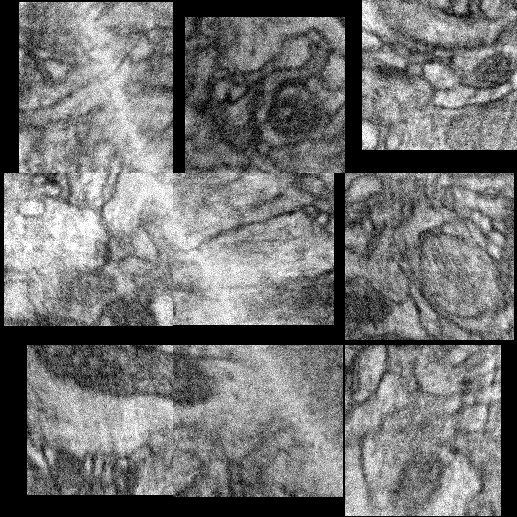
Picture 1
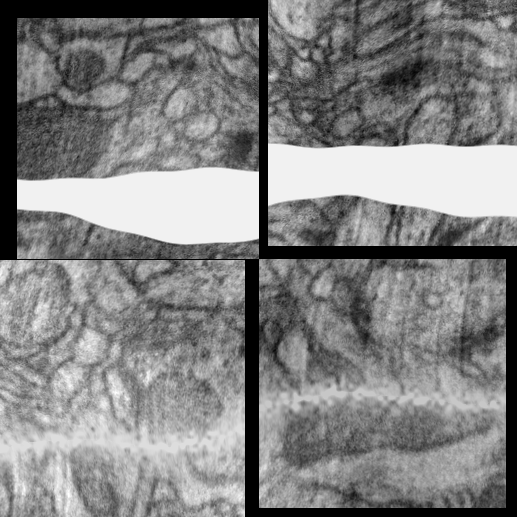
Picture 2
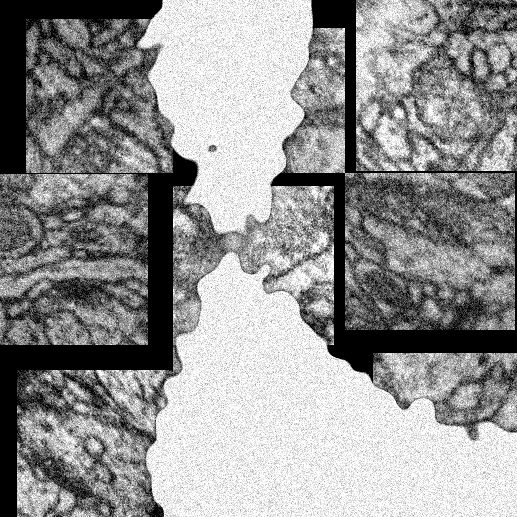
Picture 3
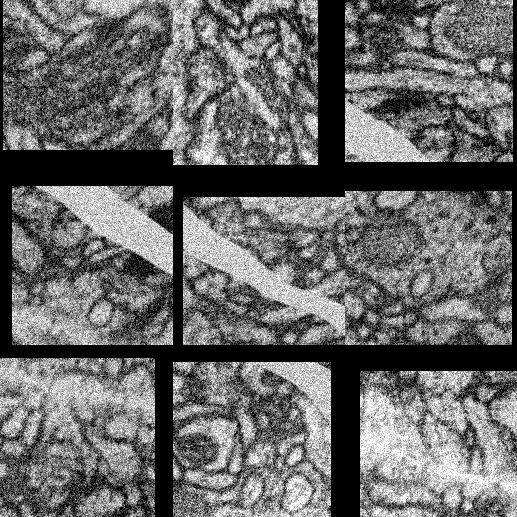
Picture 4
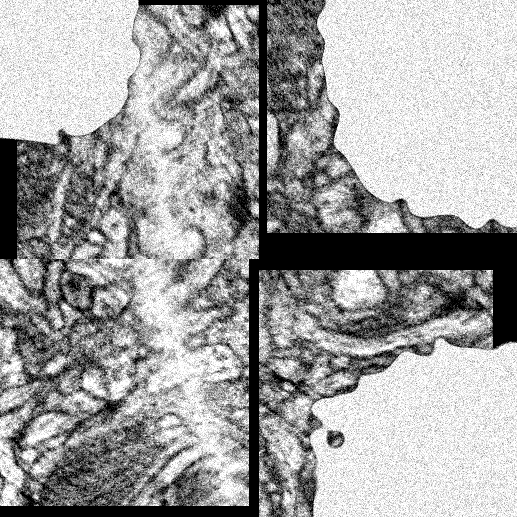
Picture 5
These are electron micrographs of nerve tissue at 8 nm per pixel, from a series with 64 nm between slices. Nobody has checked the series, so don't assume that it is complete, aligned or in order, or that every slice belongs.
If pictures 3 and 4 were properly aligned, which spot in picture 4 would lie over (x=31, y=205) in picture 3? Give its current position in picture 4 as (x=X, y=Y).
(x=440, y=0)

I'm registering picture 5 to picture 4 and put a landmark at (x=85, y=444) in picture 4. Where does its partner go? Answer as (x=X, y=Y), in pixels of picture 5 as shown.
(x=129, y=345)

